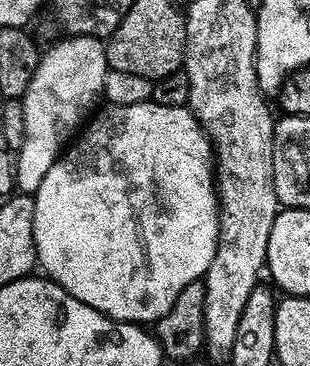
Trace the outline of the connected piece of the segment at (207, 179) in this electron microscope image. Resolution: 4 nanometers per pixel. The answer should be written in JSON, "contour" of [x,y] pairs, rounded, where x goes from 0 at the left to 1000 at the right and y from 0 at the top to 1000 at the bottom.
{"contour":[[[503,279],[348,287],[326,314],[300,311],[281,344],[255,361],[242,388],[197,421],[174,451],[161,451],[161,473],[135,484],[135,505],[123,505],[110,527],[116,557],[103,596],[103,656],[116,672],[126,727],[142,727],[139,749],[252,822],[316,844],[316,855],[329,855],[345,872],[371,872],[377,883],[481,888],[477,883],[497,880],[500,872],[526,874],[539,866],[548,833],[561,833],[574,801],[587,801],[600,779],[655,765],[671,730],[690,713],[710,661],[710,557],[690,508],[687,393],[652,339],[603,290],[552,292],[542,281]]]}

